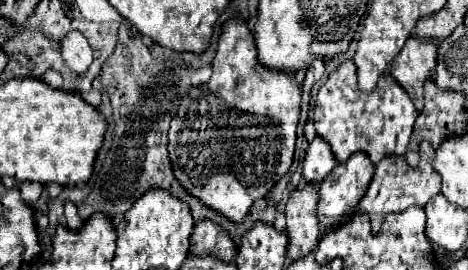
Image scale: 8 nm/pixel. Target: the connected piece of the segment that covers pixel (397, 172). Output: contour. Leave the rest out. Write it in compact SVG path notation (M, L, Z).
M422 141L418 151L420 151L418 167L410 167L404 157L396 157L396 155L386 155L376 165L376 173L372 177L372 183L370 183L368 191L364 193L360 205L358 205L358 209L370 217L372 231L380 229L386 213L390 213L390 211L404 211L404 209L408 209L412 205L424 207L436 193L440 193L440 175L432 169L432 163L430 163L432 153L434 153L432 145Z

